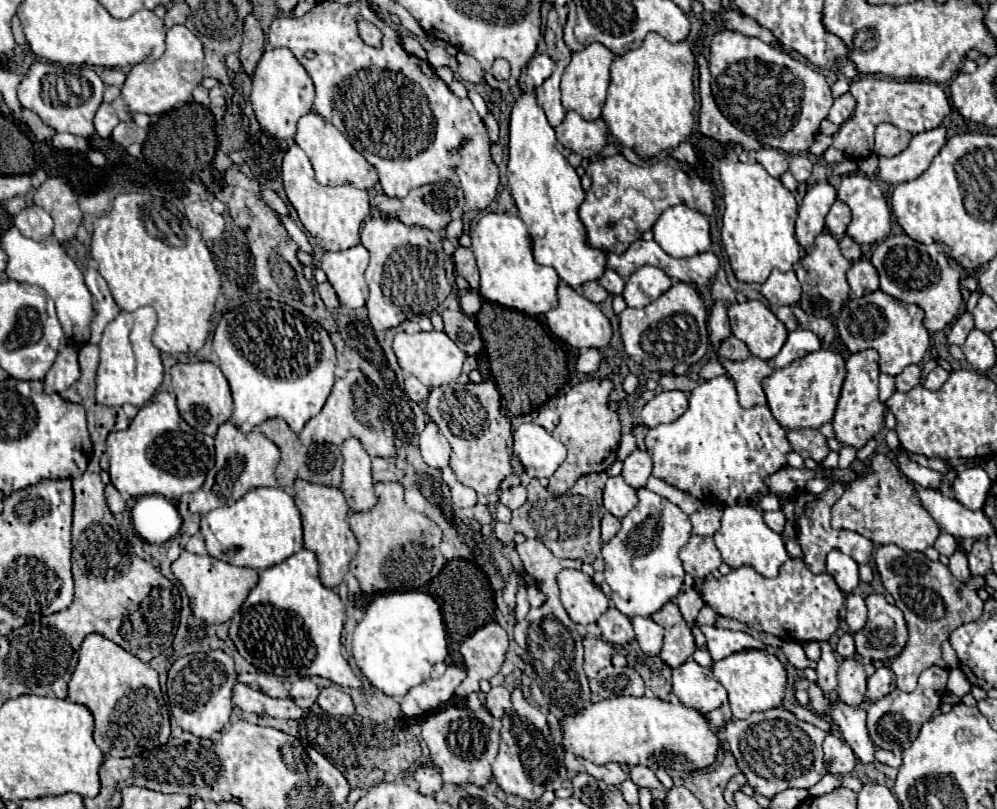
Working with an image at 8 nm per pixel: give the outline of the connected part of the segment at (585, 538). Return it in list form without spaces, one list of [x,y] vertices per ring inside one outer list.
[[[605,473],[583,475],[571,487],[571,491],[553,497],[545,487],[539,485],[537,479],[531,479],[531,483],[527,485],[527,503],[513,511],[511,525],[517,533],[523,533],[529,539],[543,539],[543,545],[559,559],[579,559],[583,563],[593,563],[601,551],[599,523],[605,515],[605,507],[601,503],[605,481]]]

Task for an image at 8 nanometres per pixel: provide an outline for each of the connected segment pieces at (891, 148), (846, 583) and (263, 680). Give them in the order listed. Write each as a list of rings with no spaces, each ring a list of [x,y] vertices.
[[[879,123],[875,129],[875,155],[899,155],[911,141],[911,133],[895,127],[893,123]]]
[[[831,551],[827,555],[827,573],[833,575],[839,589],[851,593],[859,585],[859,565],[841,551]]]
[[[251,673],[247,675],[239,675],[239,681],[249,685],[249,687],[257,687],[259,691],[263,691],[269,697],[289,697],[287,687],[283,685],[283,681],[275,675],[267,675],[267,673],[255,673],[251,677]]]

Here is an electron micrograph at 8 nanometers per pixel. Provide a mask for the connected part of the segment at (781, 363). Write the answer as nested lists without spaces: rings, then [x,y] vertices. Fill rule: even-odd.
[[[807,329],[791,331],[783,349],[775,357],[775,367],[787,367],[789,363],[793,363],[817,349],[821,349],[821,341],[813,331],[807,331]]]

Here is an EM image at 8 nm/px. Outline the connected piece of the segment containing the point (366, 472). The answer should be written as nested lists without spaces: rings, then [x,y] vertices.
[[[355,437],[347,439],[339,449],[345,459],[339,489],[345,495],[351,511],[369,511],[377,503],[371,481],[371,457]]]

